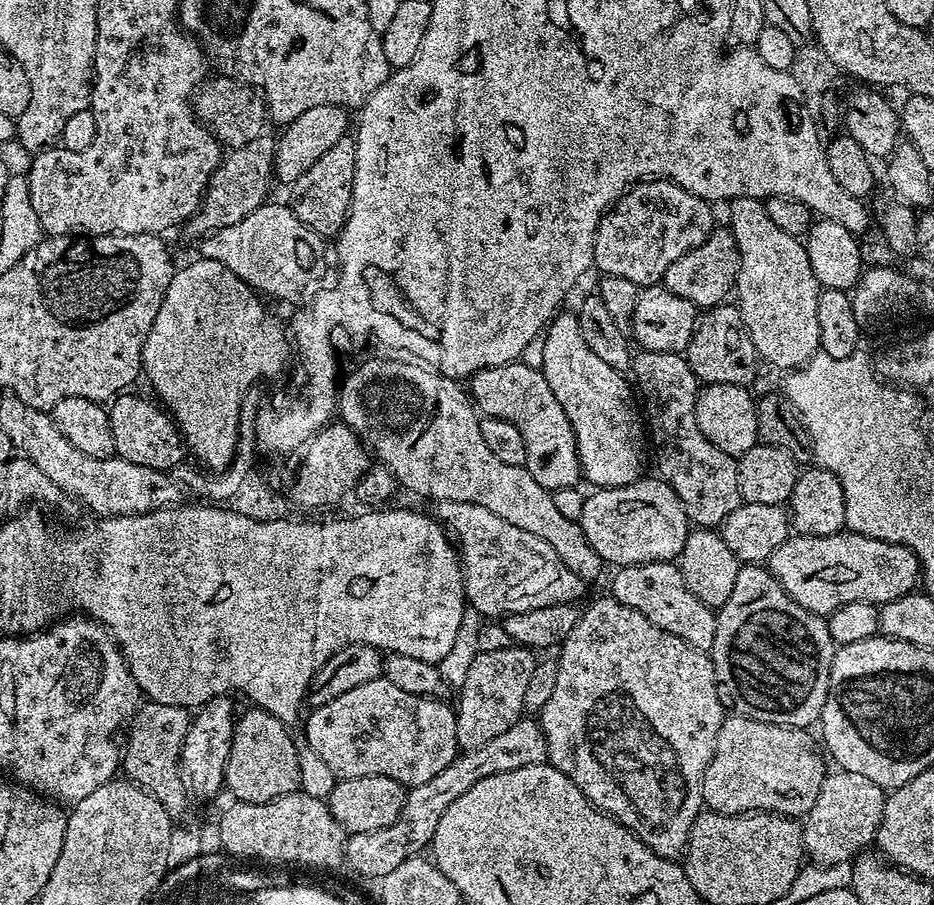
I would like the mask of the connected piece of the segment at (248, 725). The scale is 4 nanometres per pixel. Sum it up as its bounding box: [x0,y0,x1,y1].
[224,707,300,804]

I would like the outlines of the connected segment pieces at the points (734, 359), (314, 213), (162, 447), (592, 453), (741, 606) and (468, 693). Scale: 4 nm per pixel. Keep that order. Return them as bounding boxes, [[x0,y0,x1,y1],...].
[[686,302,758,385],[290,135,356,238],[108,390,185,473],[543,312,646,489],[710,563,837,729],[456,646,538,752]]

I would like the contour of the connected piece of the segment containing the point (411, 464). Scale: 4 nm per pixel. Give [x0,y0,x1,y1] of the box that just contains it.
[338,356,602,582]

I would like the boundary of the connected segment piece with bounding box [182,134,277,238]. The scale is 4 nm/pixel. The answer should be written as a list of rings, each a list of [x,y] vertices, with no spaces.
[[[265,134],[254,138],[254,142],[246,146],[231,149],[208,179],[208,188],[201,199],[200,207],[186,221],[182,231],[188,236],[203,238],[218,228],[242,222],[246,214],[254,214],[254,210],[261,208],[269,199],[268,191],[271,190],[272,184],[274,185],[276,141],[275,135]]]

